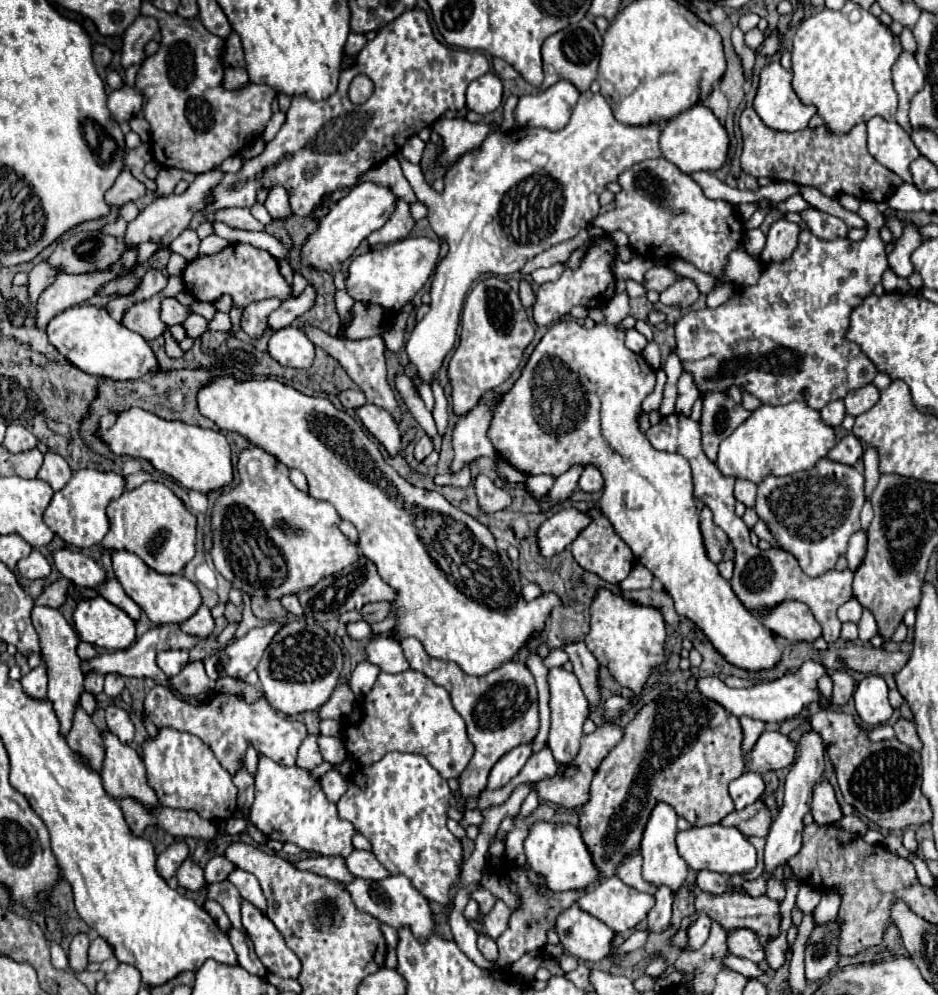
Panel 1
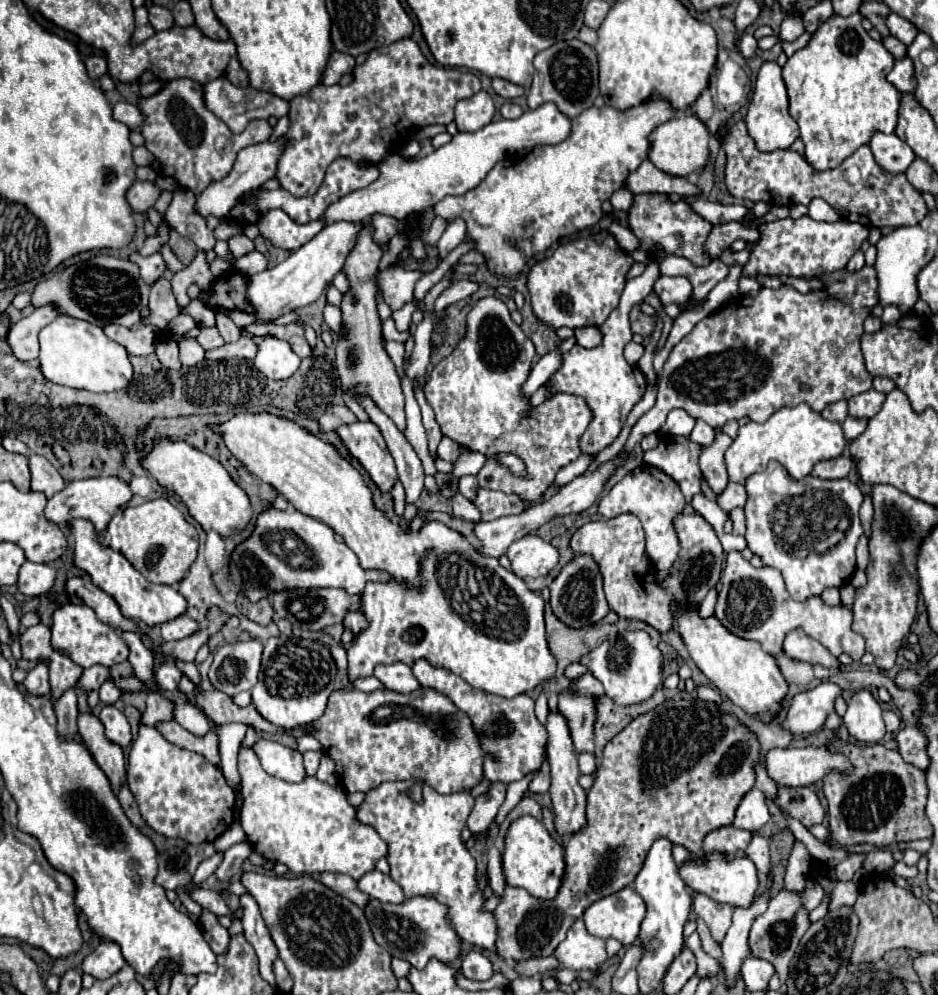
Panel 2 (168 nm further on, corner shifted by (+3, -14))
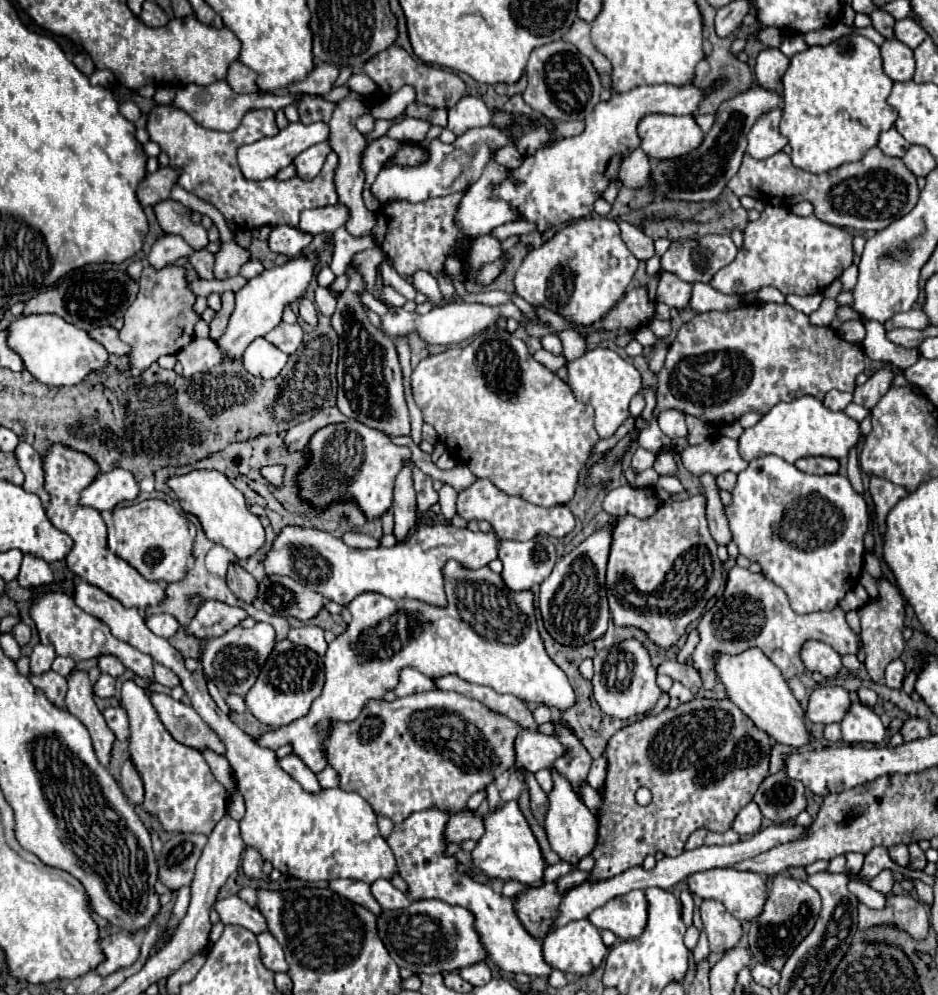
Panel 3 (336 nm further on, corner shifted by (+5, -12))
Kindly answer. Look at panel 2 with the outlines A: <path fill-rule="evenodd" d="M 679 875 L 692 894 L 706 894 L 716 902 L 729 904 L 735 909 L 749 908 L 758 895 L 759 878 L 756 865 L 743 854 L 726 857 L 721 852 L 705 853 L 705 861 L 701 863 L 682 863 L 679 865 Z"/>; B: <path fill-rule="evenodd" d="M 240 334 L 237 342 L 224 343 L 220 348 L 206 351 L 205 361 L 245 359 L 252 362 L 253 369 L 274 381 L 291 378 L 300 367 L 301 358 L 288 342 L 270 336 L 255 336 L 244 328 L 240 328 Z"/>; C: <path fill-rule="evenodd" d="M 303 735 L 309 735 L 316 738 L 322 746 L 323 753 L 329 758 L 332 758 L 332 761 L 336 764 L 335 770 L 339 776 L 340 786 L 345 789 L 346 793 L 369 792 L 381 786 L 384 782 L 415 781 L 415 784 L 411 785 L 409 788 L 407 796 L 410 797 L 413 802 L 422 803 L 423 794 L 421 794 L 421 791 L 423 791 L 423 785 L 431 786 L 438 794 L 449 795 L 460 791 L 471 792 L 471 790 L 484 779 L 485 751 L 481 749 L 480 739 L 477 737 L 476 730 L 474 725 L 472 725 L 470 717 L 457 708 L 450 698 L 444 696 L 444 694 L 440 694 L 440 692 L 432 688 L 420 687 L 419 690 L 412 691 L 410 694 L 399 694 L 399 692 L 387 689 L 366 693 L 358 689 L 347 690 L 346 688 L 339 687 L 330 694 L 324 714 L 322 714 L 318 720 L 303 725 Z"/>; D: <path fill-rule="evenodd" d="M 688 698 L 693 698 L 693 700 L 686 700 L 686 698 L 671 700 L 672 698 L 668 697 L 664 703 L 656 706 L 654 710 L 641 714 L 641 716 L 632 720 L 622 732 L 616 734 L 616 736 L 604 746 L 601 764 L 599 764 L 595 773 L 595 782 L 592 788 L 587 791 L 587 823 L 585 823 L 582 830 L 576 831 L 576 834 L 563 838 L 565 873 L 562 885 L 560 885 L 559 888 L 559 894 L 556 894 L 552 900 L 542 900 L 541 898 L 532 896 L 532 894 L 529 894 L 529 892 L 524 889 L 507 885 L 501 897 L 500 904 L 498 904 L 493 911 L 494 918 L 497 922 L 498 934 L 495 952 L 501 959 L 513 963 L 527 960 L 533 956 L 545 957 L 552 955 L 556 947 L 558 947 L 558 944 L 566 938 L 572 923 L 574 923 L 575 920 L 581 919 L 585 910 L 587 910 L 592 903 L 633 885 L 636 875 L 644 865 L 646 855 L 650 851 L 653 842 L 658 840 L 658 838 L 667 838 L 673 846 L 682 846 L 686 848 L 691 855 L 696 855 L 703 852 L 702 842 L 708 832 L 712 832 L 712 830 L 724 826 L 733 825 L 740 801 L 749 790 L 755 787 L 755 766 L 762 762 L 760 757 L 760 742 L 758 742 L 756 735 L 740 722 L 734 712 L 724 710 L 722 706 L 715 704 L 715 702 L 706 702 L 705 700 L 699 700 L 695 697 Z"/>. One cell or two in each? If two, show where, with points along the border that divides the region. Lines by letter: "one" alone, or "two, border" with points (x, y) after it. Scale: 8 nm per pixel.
A: one
B: two, border (241, 336), (251, 337), (254, 340), (257, 349), (252, 361)
C: one
D: one

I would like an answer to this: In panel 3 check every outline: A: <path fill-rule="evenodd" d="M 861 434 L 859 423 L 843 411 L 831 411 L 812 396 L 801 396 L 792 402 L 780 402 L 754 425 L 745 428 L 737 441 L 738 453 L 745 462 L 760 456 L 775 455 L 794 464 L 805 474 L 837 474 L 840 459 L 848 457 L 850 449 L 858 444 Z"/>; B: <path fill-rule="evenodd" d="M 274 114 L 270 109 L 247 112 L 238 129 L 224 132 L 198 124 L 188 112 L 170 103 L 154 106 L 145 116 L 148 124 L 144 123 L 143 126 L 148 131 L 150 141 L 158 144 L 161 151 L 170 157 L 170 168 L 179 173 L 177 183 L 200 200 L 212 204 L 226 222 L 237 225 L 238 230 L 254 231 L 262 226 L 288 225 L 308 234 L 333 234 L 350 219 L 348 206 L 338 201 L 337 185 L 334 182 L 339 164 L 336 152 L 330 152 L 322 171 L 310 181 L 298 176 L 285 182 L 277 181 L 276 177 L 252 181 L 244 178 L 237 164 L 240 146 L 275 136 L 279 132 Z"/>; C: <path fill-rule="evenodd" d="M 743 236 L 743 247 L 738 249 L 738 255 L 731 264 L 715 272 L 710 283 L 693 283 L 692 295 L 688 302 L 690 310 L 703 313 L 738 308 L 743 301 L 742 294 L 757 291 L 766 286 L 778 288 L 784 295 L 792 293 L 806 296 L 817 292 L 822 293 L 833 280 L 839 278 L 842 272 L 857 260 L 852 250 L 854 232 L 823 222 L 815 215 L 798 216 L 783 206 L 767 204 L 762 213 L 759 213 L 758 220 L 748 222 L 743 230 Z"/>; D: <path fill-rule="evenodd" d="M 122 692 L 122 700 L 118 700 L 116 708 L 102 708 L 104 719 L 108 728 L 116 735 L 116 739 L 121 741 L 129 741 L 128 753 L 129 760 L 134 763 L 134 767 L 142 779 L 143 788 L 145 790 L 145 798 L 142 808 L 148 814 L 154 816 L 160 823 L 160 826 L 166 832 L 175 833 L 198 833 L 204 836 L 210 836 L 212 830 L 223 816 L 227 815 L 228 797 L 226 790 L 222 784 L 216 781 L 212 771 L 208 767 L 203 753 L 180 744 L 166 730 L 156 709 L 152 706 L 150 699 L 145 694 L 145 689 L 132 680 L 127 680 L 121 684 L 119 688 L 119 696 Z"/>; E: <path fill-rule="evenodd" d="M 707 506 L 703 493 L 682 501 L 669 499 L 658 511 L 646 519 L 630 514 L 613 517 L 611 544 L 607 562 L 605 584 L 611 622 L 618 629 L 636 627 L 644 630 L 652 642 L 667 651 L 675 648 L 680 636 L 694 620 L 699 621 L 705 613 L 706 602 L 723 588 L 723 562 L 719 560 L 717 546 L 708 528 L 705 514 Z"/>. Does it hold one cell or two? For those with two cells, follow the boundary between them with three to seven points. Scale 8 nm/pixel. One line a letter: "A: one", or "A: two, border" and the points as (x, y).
A: two, border (838, 460), (835, 457), (811, 455), (800, 457), (793, 463)
B: two, border (338, 201), (332, 204), (307, 208), (299, 216), (297, 226)
C: two, border (709, 283), (712, 287), (724, 293), (740, 295)
D: two, border (117, 704), (123, 708), (128, 718), (129, 740)
E: one

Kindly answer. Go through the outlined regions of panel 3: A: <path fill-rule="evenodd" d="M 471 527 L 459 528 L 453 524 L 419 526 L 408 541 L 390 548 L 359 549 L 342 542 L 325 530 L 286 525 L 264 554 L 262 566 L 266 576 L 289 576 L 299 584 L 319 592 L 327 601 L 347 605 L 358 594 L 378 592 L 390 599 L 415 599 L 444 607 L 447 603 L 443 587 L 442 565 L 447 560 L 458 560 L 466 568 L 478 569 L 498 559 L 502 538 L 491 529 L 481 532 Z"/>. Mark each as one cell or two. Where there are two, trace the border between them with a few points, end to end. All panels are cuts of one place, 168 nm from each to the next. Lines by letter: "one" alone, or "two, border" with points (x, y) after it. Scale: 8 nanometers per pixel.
A: one

